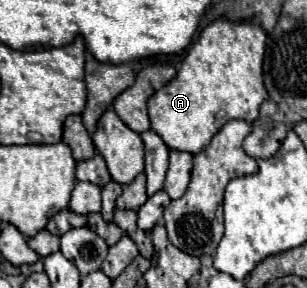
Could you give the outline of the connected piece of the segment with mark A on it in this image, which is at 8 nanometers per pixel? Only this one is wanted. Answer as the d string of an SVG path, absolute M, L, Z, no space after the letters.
M212 22L186 52L176 78L148 100L152 132L156 132L170 150L194 156L210 144L212 136L228 120L254 122L262 102L268 98L262 78L264 44L264 30L252 22Z

